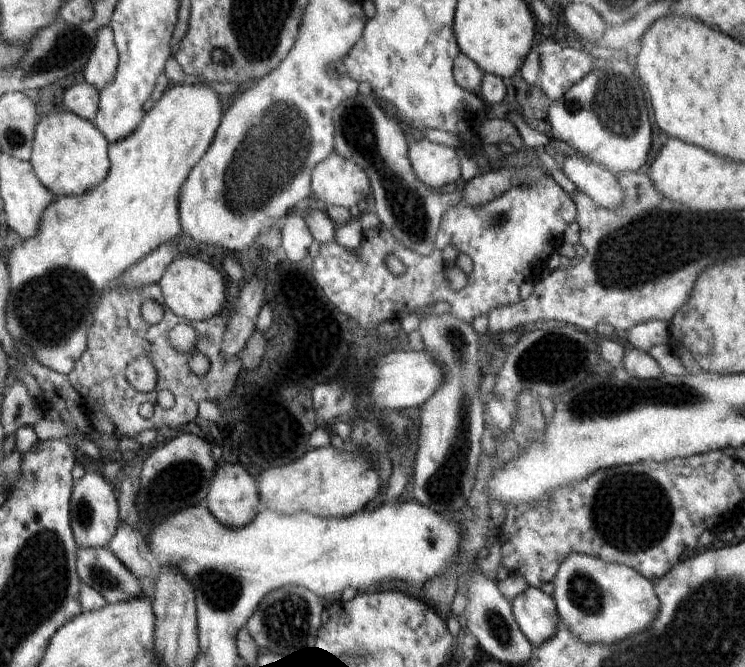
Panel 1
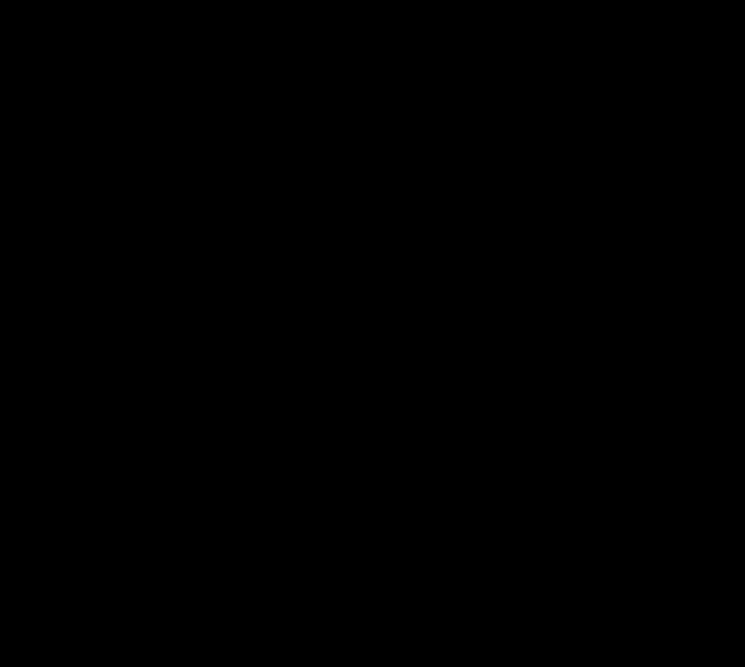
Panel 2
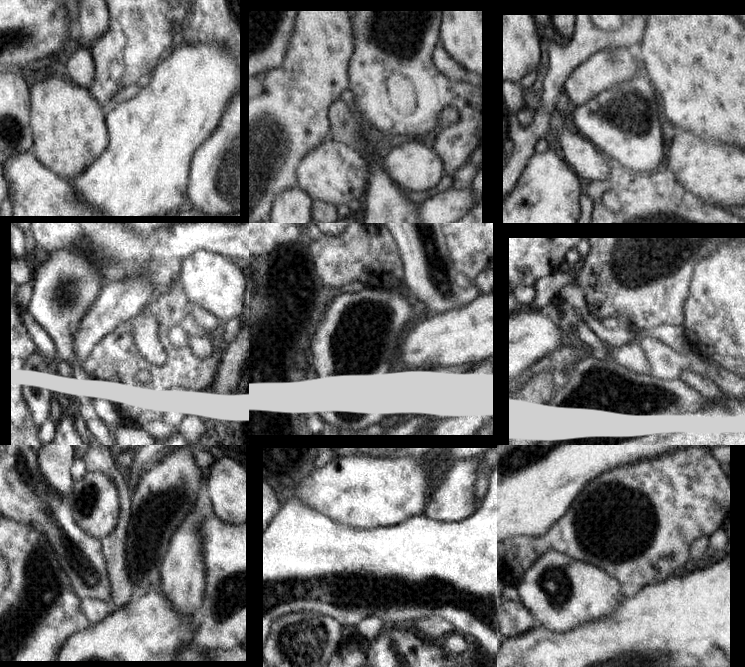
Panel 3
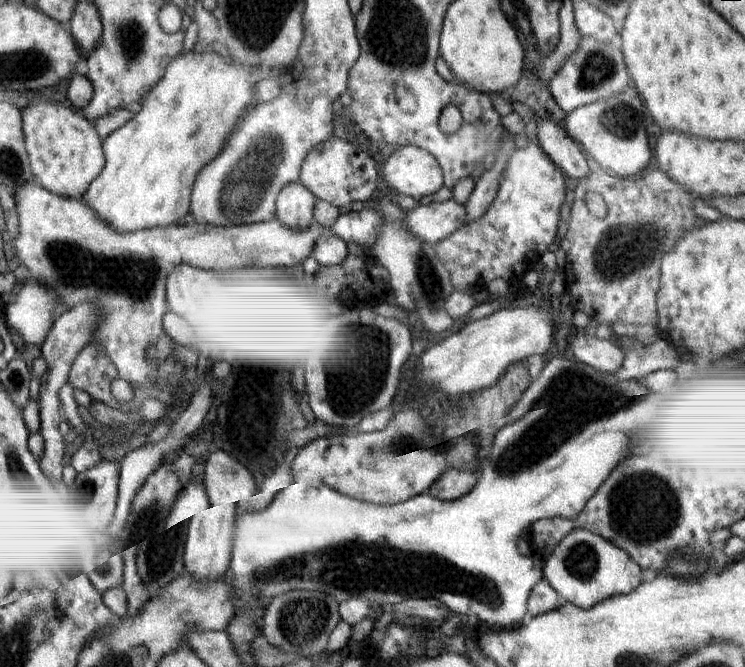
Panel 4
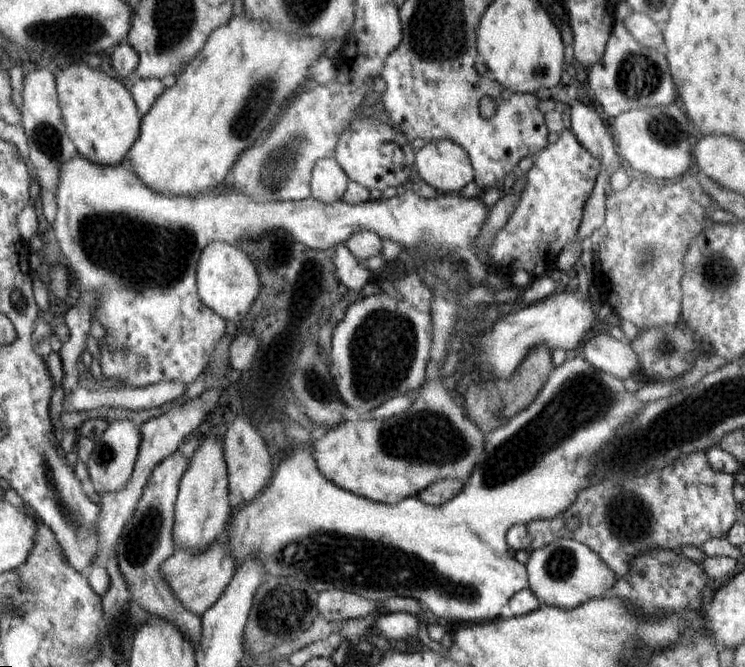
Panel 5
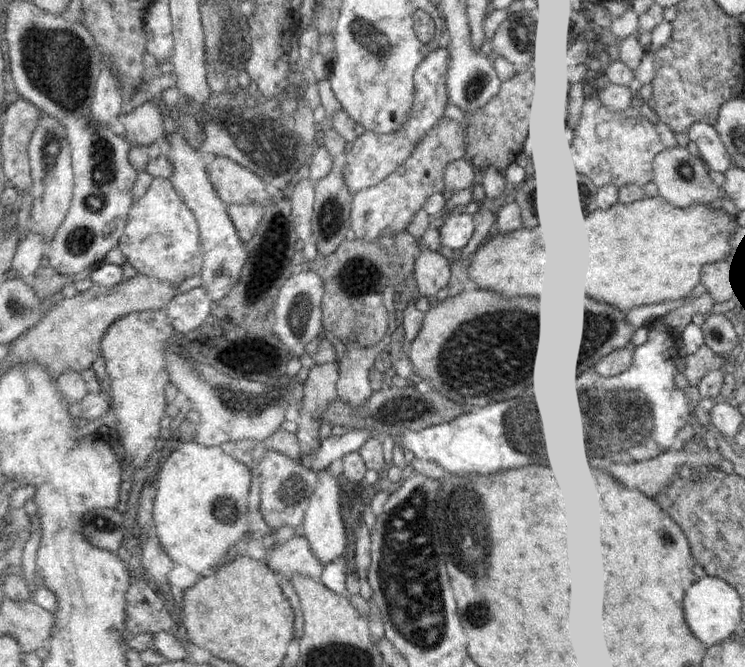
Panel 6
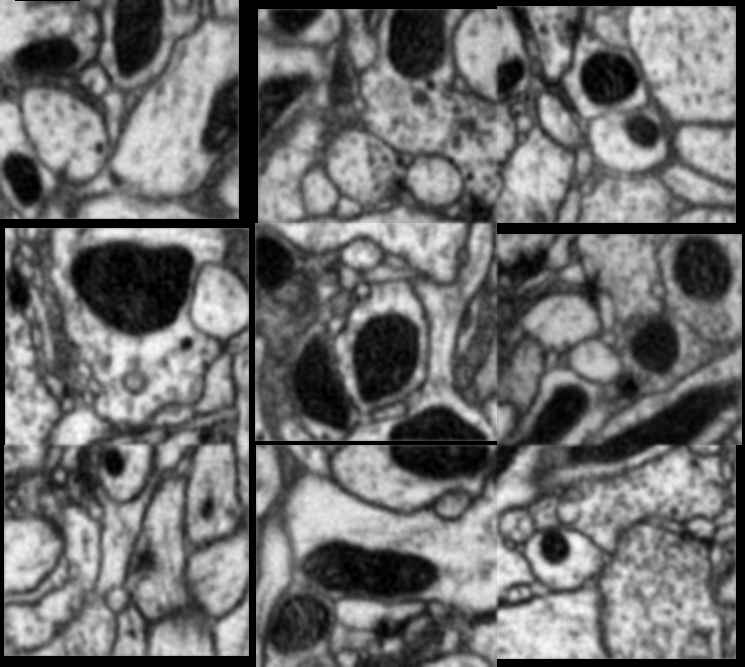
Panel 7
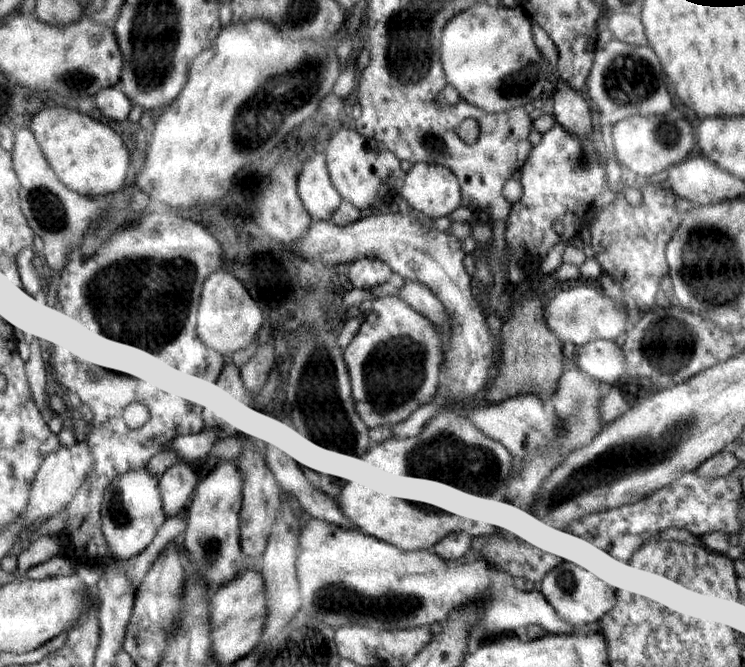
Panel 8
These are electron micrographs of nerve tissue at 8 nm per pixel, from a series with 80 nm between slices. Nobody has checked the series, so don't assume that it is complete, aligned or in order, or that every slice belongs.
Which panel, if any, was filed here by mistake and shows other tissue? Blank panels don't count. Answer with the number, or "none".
6

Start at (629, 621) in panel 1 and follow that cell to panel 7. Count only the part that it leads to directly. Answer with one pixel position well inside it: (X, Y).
(564, 560)

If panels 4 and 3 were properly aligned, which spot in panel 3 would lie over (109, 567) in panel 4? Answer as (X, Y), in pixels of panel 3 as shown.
(92, 577)

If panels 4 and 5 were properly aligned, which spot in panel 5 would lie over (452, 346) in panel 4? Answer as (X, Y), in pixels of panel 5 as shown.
(474, 340)

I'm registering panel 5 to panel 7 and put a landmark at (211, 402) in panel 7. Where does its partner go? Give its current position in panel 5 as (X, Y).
(212, 378)

